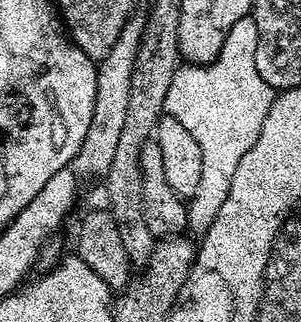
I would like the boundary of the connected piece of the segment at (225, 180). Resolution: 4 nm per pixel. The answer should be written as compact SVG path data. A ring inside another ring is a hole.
M225 40L213 62L180 65L173 84L169 84L166 113L189 128L193 140L201 144L201 184L197 184L197 192L187 202L187 224L192 235L206 234L213 220L217 220L217 212L221 212L225 196L229 196L233 172L237 172L241 156L257 144L261 124L265 124L265 116L276 100L276 91L257 72L258 47L259 42Z

